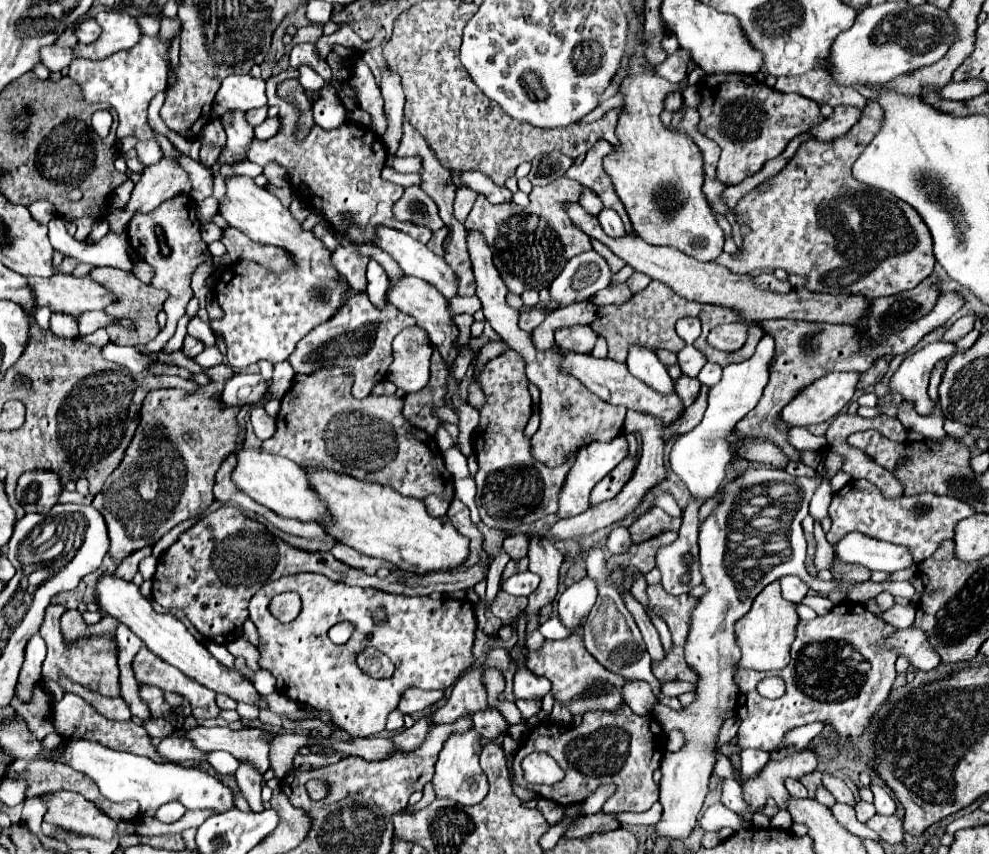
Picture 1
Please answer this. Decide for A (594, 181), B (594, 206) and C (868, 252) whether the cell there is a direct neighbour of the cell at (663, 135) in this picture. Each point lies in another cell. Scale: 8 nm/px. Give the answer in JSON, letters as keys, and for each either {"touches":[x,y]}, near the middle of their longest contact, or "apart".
{"A":{"touches":[616,191]},"B":"apart","C":{"touches":[718,255]}}

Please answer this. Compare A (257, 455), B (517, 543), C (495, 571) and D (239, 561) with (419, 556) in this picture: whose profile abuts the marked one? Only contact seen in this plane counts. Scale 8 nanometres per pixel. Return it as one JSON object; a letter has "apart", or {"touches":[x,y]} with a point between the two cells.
{"A":{"touches":[316,495]},"B":"apart","C":"apart","D":{"touches":[433,571]}}

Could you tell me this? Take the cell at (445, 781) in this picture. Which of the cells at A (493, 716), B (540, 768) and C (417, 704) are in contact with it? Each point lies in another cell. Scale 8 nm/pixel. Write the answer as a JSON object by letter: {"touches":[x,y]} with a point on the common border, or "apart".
{"A":{"touches":[478,733]},"B":"apart","C":"apart"}

